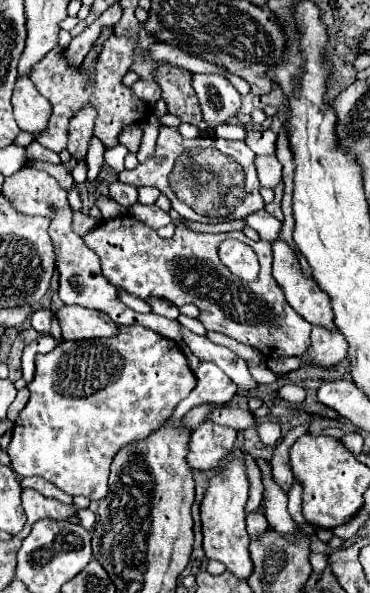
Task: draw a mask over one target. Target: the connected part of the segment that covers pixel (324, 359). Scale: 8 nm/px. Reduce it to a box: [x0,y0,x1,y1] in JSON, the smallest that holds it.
[300,328,346,368]

